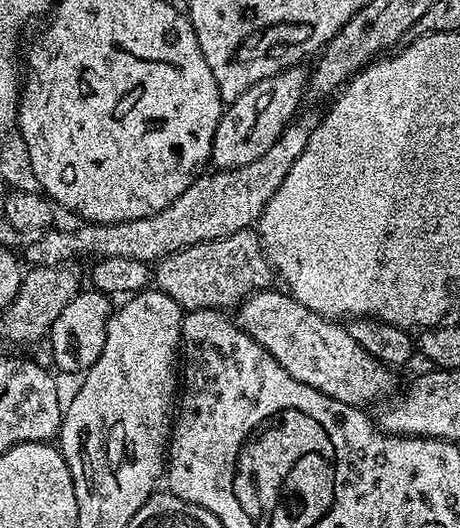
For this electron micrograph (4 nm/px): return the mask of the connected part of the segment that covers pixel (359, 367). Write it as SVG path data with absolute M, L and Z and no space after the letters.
M276 290L255 291L250 298L245 299L238 308L238 322L245 333L254 337L254 341L258 341L258 345L262 345L262 349L266 349L270 357L274 357L274 361L278 361L278 365L282 365L282 369L290 373L290 377L302 381L302 385L310 385L310 389L326 393L326 397L334 397L334 401L342 401L351 407L368 405L364 403L375 404L397 390L396 379L392 376L393 368L380 363L362 345L358 345L348 332L347 326L306 309L291 295L283 290Z

